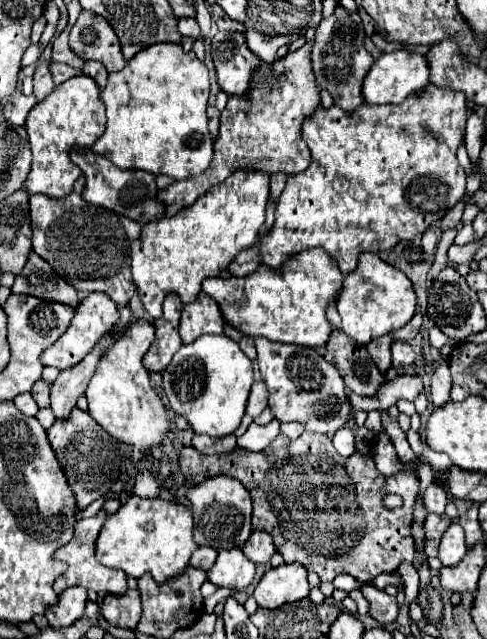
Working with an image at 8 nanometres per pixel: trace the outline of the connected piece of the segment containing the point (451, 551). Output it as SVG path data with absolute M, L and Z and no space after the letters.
M451 523L441 539L441 545L439 545L439 559L445 567L457 565L465 557L465 553L467 553L465 533L459 523Z

